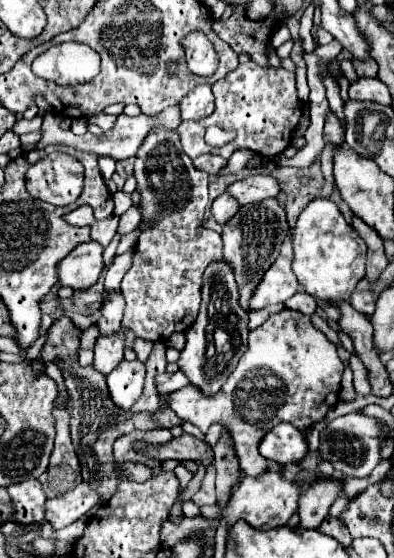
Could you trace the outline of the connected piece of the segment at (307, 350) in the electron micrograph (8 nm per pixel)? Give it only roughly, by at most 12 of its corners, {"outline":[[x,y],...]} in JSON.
{"outline":[[285,307],[249,333],[217,395],[169,397],[203,433],[227,427],[241,469],[261,439],[307,431],[339,401],[343,363],[309,315]]}

